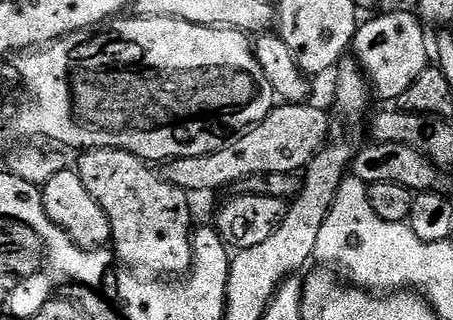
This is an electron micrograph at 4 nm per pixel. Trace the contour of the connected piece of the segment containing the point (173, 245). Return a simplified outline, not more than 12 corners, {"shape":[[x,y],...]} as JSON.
{"shape":[[111,147],[75,162],[126,266],[193,266],[190,194]]}

